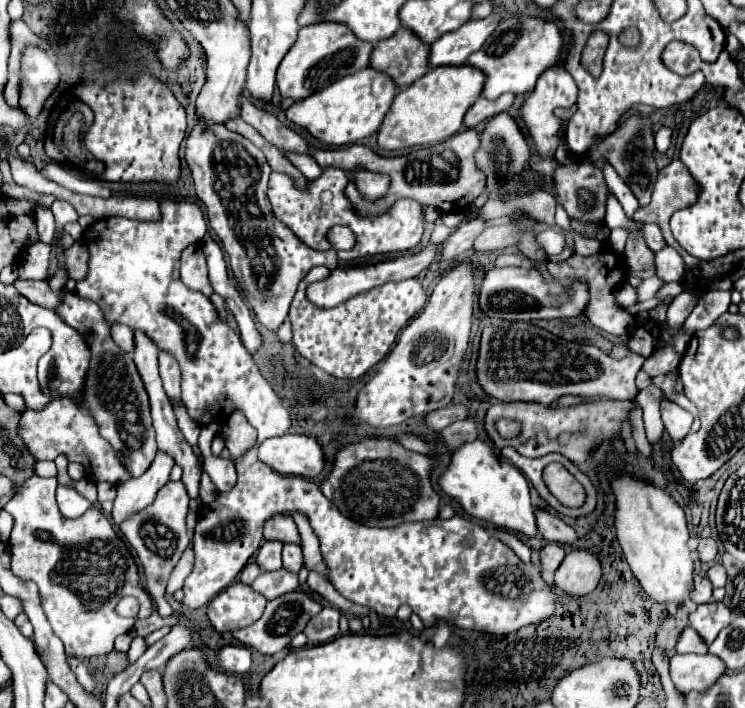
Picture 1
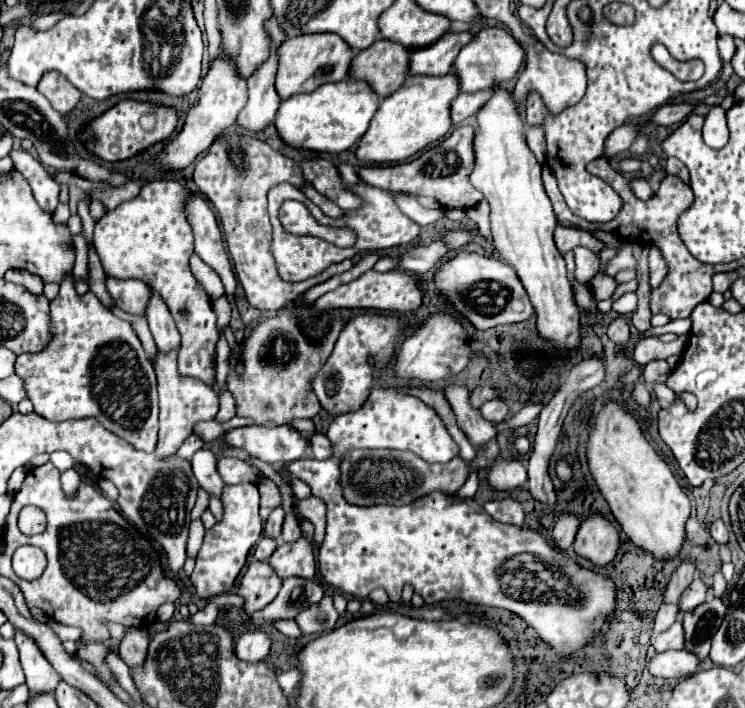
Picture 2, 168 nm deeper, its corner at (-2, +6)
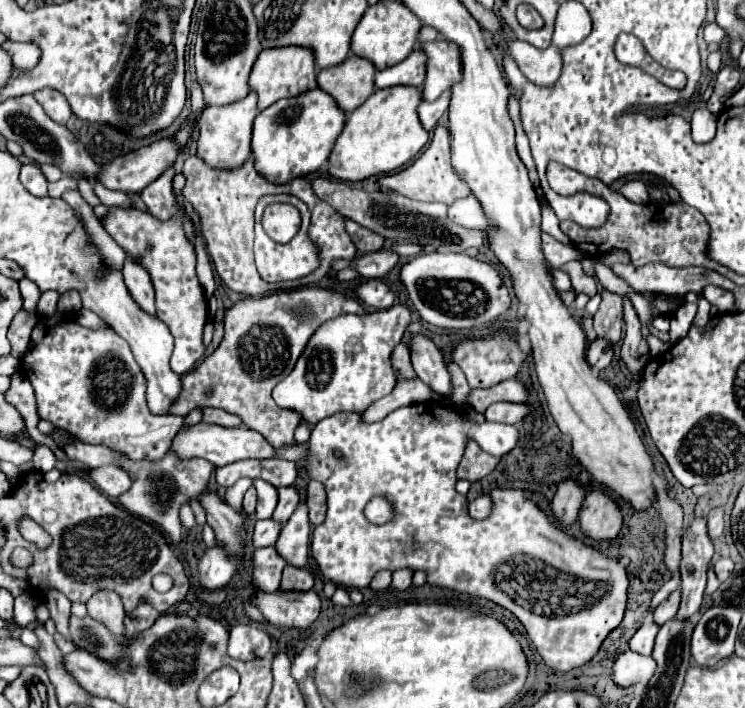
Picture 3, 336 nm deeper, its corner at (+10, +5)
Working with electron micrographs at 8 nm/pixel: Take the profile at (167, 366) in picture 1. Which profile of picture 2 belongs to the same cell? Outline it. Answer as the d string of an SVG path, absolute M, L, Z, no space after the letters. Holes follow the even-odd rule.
M150 290L148 306L146 306L146 320L150 324L150 332L154 336L154 342L162 352L170 352L170 350L180 348L180 334L178 334L178 328L172 320L172 314L168 312L168 306L160 298L160 294L152 292L152 290Z

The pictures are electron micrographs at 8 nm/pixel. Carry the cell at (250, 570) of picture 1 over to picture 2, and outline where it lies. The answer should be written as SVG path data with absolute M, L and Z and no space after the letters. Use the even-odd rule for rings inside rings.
M262 536L254 548L254 558L256 560L268 560L272 556L272 552L276 550L276 546L278 546L276 540L272 540L270 536Z

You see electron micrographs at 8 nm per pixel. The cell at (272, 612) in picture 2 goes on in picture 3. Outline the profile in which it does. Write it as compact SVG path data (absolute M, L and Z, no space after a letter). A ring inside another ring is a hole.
M292 565L284 567L280 591L310 591L314 585L314 577L308 569L296 569Z

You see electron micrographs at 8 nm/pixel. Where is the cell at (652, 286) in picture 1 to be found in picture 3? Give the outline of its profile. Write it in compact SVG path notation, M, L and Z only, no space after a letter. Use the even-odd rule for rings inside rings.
M568 261L568 263L564 263L560 269L570 275L572 287L574 287L578 293L586 293L588 297L594 297L594 295L598 293L598 287L596 287L594 277L584 275L584 271L582 271L582 267L580 267L580 261Z

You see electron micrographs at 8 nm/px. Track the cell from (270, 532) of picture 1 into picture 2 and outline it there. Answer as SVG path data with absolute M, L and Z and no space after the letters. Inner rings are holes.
M260 478L258 480L258 490L260 490L260 518L266 520L268 514L272 512L272 508L276 508L278 504L282 504L280 490L268 478Z

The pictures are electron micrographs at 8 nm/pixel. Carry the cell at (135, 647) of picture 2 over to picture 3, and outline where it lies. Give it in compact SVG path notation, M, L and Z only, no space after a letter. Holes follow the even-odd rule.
M96 593L96 597L90 597L90 601L86 603L88 607L88 615L96 621L100 621L112 635L122 637L126 627L124 627L124 609L122 609L122 601L120 597L116 597L116 593Z

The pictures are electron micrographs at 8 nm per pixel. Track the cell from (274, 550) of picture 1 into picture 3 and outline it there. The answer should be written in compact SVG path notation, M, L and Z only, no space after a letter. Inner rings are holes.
M254 481L254 487L258 491L256 519L270 519L274 513L274 507L278 503L278 491L272 485L268 485L266 481Z

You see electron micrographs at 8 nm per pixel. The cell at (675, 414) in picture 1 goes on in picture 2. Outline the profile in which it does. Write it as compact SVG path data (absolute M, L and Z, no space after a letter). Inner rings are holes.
M656 382L656 384L652 386L652 392L656 394L656 398L658 398L658 402L660 402L662 408L666 408L668 404L674 402L674 392L672 392L666 384L662 384L662 382Z

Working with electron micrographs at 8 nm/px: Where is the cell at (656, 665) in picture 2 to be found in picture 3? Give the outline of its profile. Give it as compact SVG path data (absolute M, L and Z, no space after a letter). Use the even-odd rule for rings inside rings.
M634 651L620 653L614 663L614 681L622 687L648 685L654 673L656 673L656 661L652 657Z

